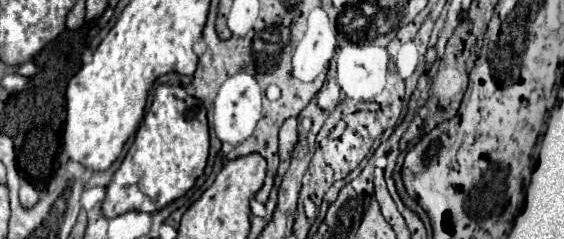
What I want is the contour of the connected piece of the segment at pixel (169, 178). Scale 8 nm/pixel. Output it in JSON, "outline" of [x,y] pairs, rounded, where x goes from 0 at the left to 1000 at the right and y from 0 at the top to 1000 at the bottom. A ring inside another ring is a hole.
{"outline":[[[280,356],[266,464],[188,791],[181,891],[195,916],[223,883],[284,883],[344,774],[365,699],[365,665],[369,506],[362,439],[348,406],[337,406],[319,356]]]}

